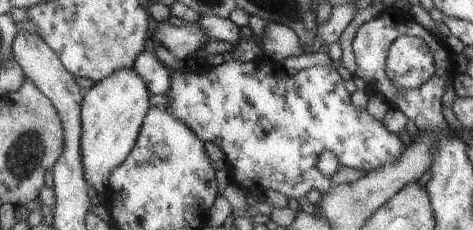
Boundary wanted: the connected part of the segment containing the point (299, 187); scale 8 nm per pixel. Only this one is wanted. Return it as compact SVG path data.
M231 60L223 62L220 66L214 66L207 69L204 72L193 72L191 69L186 69L181 73L178 70L174 70L172 73L171 83L169 89L166 91L169 106L166 107L170 114L173 114L178 120L186 123L189 129L196 133L196 136L206 142L215 142L226 155L227 167L230 170L231 183L241 187L246 192L258 192L263 194L267 189L273 189L279 193L285 194L287 199L298 199L301 195L304 195L311 189L318 189L321 194L324 194L329 188L333 186L331 178L325 177L317 169L317 160L323 151L334 151L337 159L339 159L340 167L353 167L353 169L359 169L359 171L373 171L380 168L383 164L392 164L403 153L403 143L399 139L396 133L391 133L385 129L381 121L375 116L370 114L366 109L358 110L356 106L352 104L352 95L343 86L344 80L337 72L336 65L331 67L313 66L300 70L295 75L285 75L283 79L277 81L277 75L265 75L263 67L255 67L253 69L253 63L245 63L241 60Z

